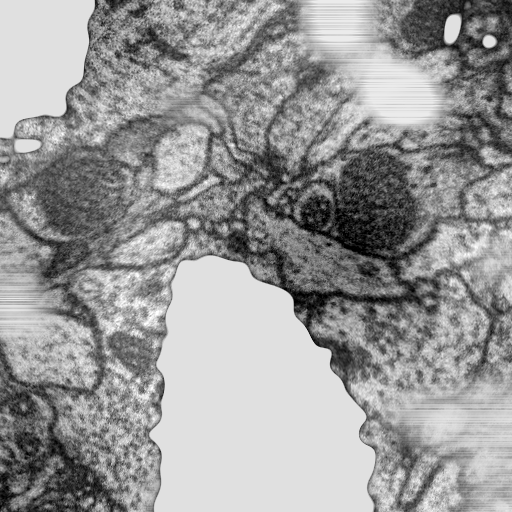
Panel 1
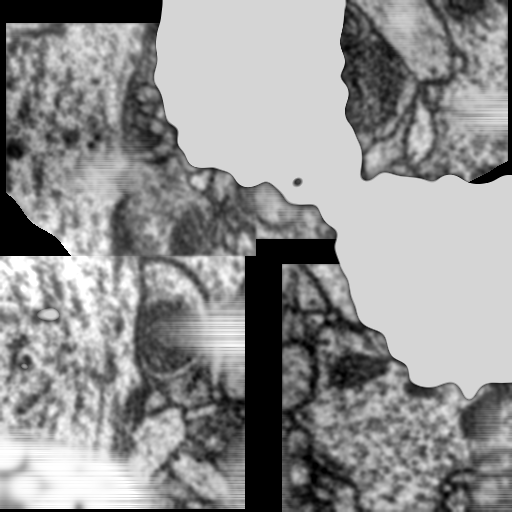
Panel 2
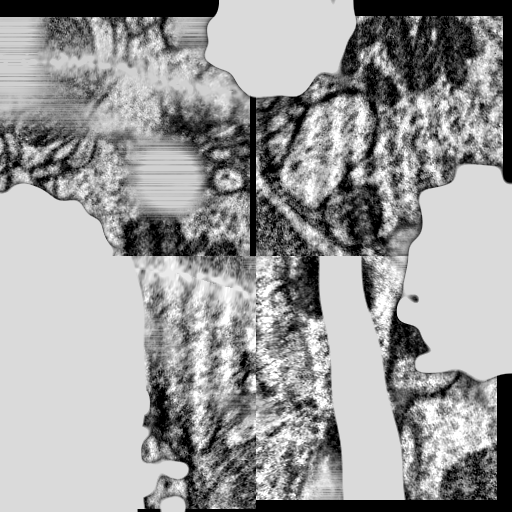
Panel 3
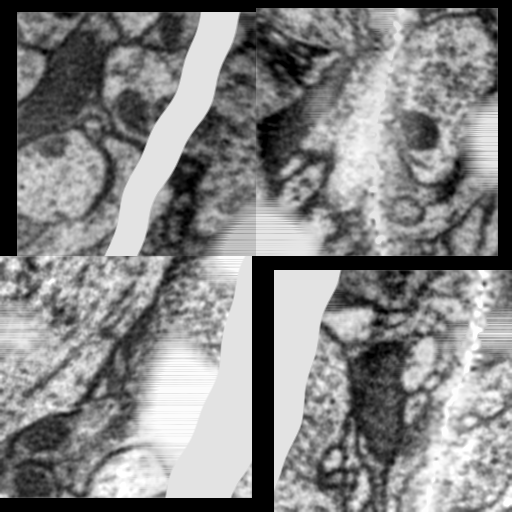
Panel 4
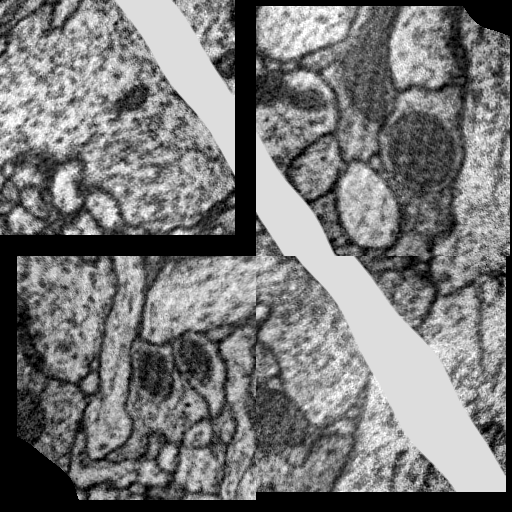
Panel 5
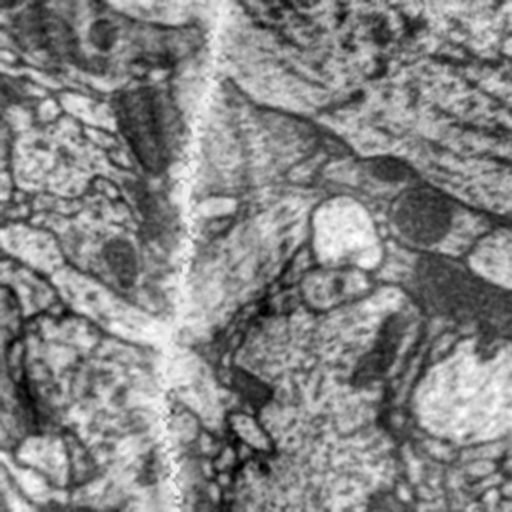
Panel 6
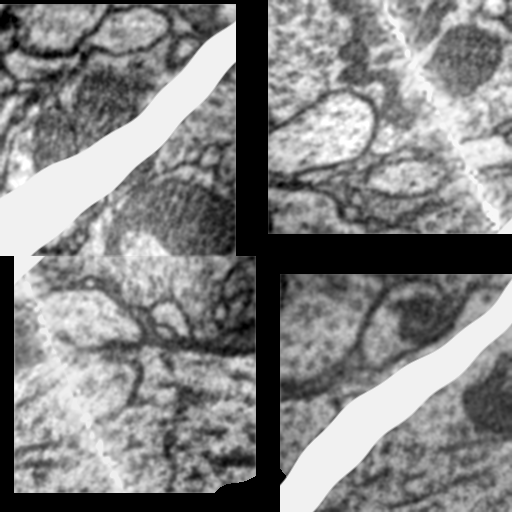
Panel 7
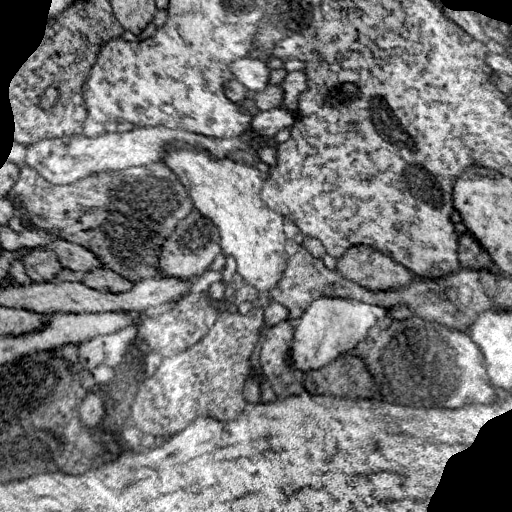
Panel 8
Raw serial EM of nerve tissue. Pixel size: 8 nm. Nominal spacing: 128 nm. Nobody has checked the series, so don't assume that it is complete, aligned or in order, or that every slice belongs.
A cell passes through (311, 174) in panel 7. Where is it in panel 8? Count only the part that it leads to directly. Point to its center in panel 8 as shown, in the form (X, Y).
(470, 253)

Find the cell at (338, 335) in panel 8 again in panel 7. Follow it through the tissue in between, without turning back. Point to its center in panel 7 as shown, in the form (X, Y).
(92, 317)

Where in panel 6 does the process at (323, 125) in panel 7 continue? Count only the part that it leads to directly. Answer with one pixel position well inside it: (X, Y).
(479, 390)

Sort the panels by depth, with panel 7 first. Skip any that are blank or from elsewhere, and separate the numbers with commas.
7, 3, 2, 1, 8, 5, 6, 4

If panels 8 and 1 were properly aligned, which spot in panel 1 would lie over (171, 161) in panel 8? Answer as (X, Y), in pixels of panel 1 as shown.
(360, 263)

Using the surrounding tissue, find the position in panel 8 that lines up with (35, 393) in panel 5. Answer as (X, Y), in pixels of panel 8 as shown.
(81, 74)

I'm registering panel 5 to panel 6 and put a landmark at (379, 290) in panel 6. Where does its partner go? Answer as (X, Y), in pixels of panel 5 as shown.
(335, 132)

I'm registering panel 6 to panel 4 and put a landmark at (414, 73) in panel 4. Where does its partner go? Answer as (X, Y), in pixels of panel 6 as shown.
(145, 377)

